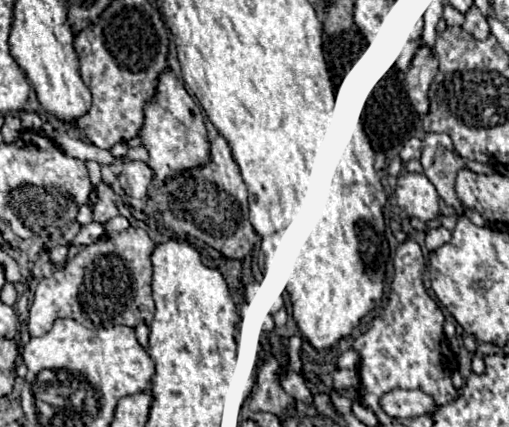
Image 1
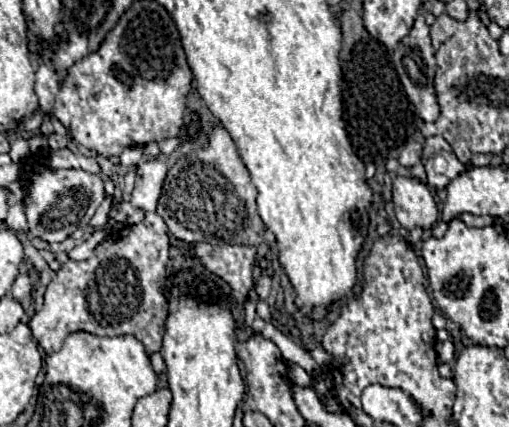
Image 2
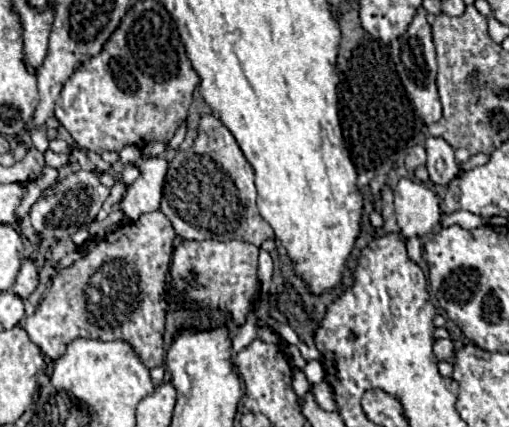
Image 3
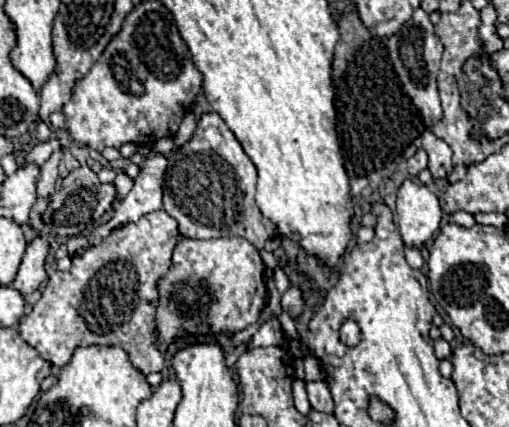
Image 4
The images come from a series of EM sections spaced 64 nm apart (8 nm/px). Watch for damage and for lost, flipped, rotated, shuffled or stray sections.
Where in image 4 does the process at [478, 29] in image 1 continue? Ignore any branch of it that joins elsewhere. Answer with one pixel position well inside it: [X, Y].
[450, 3]

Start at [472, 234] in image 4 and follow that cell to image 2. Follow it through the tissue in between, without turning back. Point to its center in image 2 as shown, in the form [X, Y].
[474, 273]

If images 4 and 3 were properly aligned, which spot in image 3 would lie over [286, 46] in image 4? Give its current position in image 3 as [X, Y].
[286, 46]

